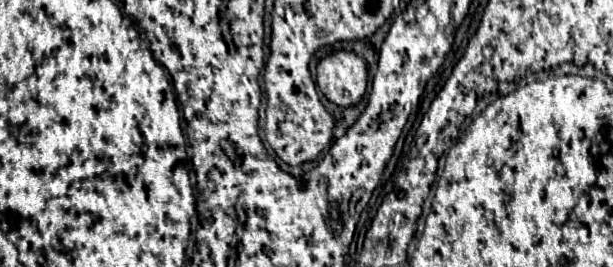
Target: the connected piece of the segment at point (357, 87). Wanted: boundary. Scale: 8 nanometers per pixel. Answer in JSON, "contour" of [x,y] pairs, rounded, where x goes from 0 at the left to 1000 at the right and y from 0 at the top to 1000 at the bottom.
{"contour":[[[548,191],[519,236],[515,311],[535,378],[555,401],[574,401],[597,348],[597,228],[581,199]]]}

